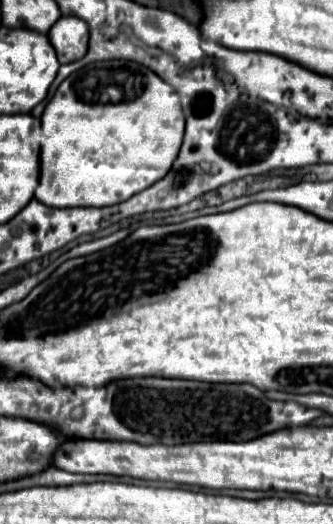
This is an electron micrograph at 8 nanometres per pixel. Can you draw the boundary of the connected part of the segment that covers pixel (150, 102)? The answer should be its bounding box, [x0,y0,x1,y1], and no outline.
[35,60,185,208]

